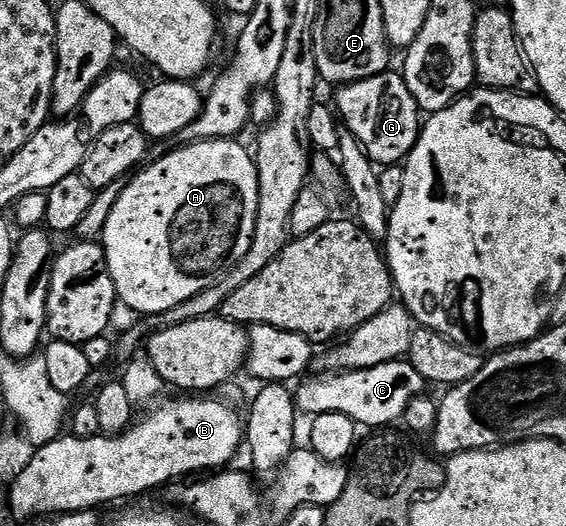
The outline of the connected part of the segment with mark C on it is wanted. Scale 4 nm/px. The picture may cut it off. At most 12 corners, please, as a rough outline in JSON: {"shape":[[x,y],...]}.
{"shape":[[406,359],[304,379],[296,409],[383,430],[429,385]]}

